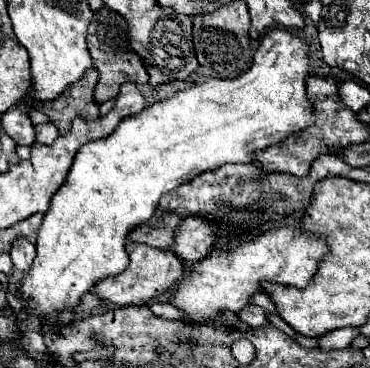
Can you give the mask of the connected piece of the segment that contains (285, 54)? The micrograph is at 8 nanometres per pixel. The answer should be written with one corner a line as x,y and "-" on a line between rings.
275,27
263,37
251,69
243,75
235,79
209,77
205,83
191,85
169,99
149,105
143,113
125,117
109,137
85,143
77,151
65,183
51,197
43,225
37,233
37,257
25,273
17,295
17,299
25,303
25,309
45,323
51,333
59,335
59,311
71,311
99,281
127,269
129,255
125,239
137,223
145,223
155,215
163,195
175,191
203,171
213,171
227,163
253,163
257,151
277,145
293,133
313,125
317,113
305,87
309,61
307,41
285,27

